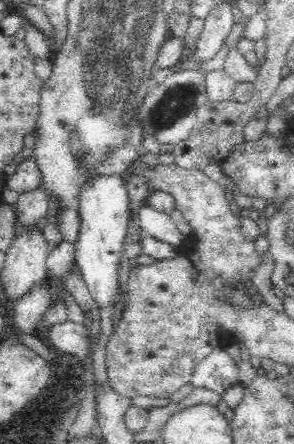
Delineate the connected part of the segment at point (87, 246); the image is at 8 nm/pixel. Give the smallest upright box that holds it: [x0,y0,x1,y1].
[74,175,129,309]

